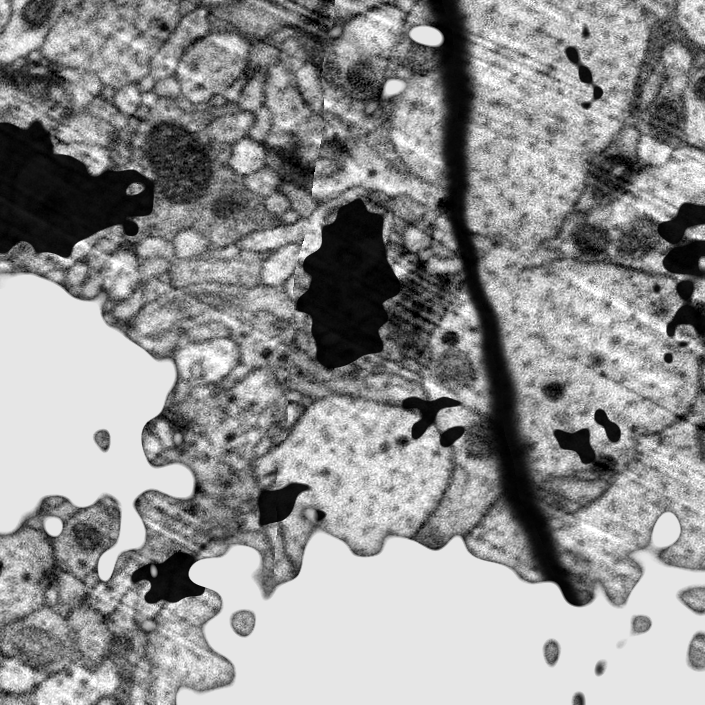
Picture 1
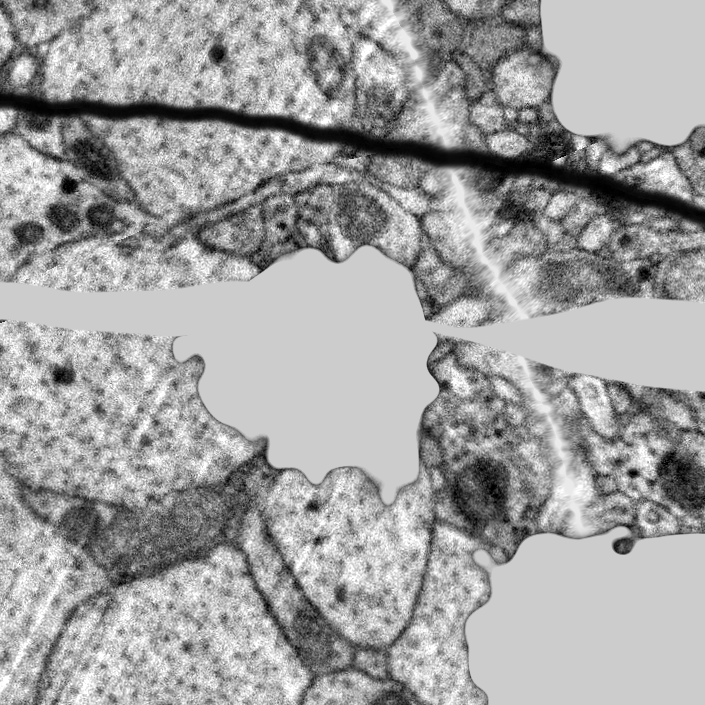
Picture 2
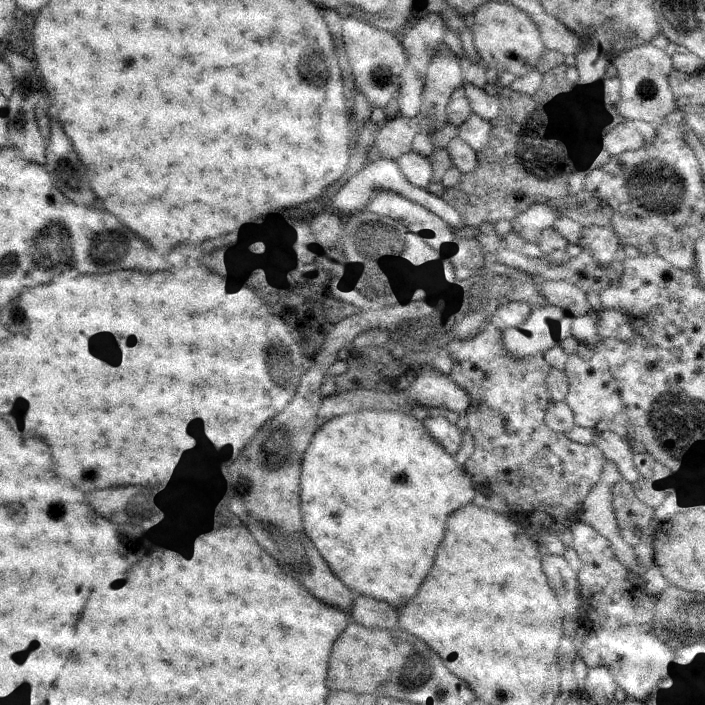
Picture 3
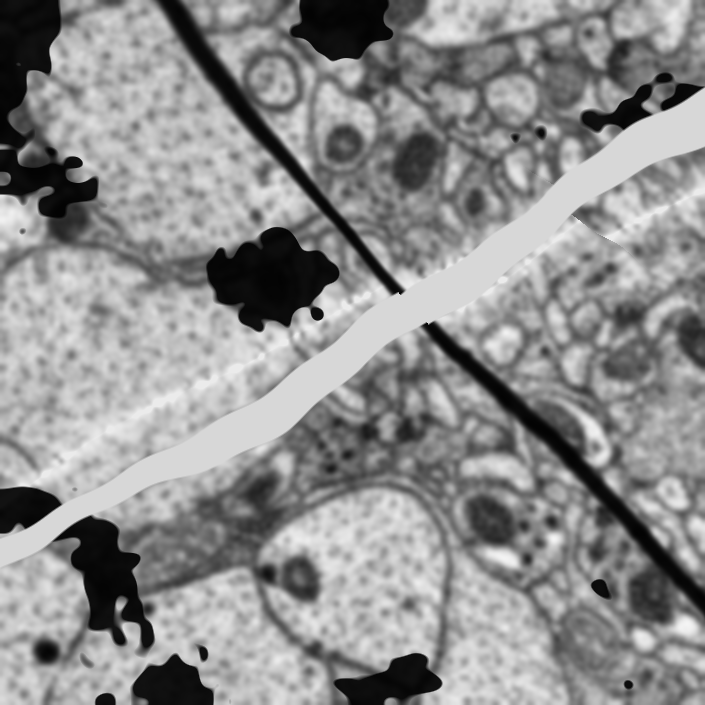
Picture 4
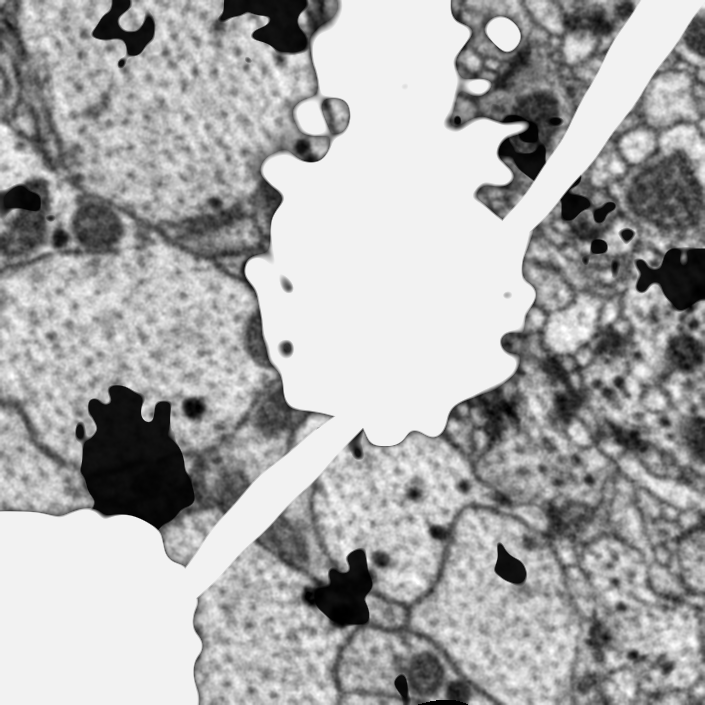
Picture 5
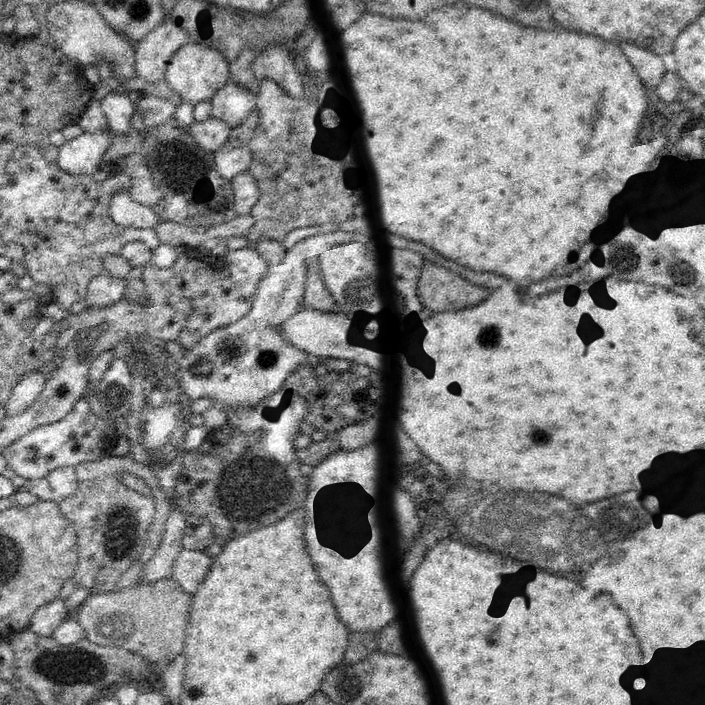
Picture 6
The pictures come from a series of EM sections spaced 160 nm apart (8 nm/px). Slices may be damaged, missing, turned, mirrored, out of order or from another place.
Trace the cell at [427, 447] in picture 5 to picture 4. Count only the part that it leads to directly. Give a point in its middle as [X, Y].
[359, 578]

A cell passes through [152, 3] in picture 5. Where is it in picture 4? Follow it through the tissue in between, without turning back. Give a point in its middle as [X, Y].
[179, 117]

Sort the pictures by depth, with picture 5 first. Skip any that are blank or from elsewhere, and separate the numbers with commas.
5, 3, 1, 2, 6, 4

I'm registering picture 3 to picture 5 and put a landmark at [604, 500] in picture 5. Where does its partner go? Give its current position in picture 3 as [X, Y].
[587, 486]

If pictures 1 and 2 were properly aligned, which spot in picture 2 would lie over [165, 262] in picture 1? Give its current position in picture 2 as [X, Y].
[551, 216]

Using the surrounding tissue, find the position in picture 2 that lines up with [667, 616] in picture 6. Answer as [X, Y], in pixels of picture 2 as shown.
[23, 630]

